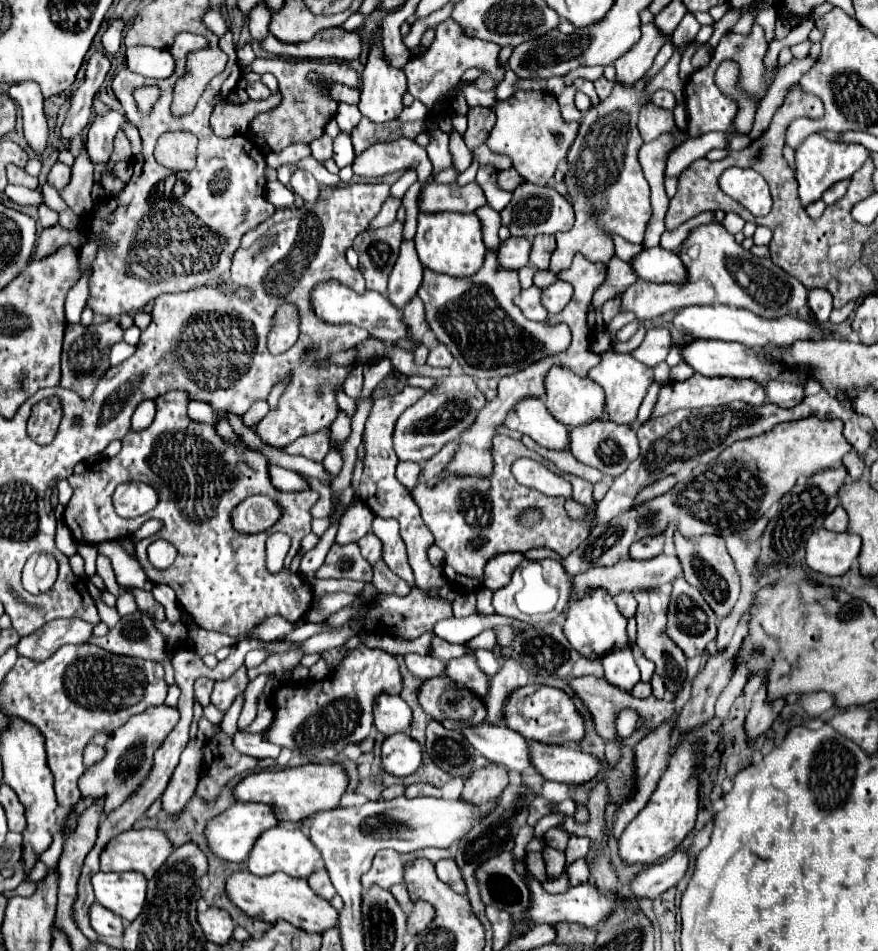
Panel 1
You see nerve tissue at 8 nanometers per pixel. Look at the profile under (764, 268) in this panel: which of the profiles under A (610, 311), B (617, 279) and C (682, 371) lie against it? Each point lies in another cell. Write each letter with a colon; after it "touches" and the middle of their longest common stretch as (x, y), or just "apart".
A: touches (620, 304)
B: touches (628, 287)
C: apart

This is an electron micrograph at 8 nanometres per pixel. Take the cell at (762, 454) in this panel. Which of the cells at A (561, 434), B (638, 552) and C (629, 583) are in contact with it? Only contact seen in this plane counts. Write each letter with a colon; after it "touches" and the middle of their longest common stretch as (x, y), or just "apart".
A: apart
B: touches (641, 538)
C: touches (599, 566)

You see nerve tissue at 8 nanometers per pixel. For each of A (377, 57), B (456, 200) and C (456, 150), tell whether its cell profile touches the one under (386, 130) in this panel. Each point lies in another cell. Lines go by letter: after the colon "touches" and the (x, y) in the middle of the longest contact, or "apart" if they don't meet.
A: touches (378, 121)
B: apart
C: apart

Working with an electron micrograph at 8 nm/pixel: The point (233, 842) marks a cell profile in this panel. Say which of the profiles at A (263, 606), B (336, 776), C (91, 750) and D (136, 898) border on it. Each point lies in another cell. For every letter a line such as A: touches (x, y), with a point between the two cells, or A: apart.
A: apart
B: touches (263, 802)
C: apart
D: apart

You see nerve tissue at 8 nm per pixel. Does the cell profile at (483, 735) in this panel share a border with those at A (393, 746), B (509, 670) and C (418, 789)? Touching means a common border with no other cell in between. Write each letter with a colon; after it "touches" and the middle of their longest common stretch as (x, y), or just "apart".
A: apart
B: touches (494, 725)
C: apart

